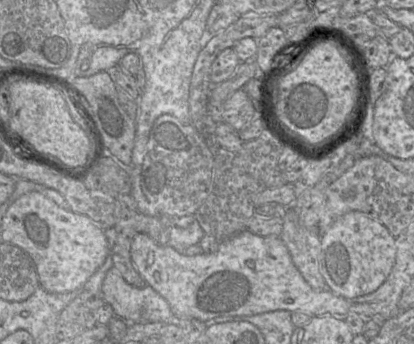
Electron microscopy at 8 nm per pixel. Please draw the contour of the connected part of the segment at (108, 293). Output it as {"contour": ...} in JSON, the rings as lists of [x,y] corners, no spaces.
{"contour":[[[114,267],[106,272],[101,291],[102,297],[111,304],[116,316],[129,323],[161,322],[180,326],[181,319],[194,319],[177,317],[173,314],[168,302],[152,287],[135,287],[127,283]]]}

